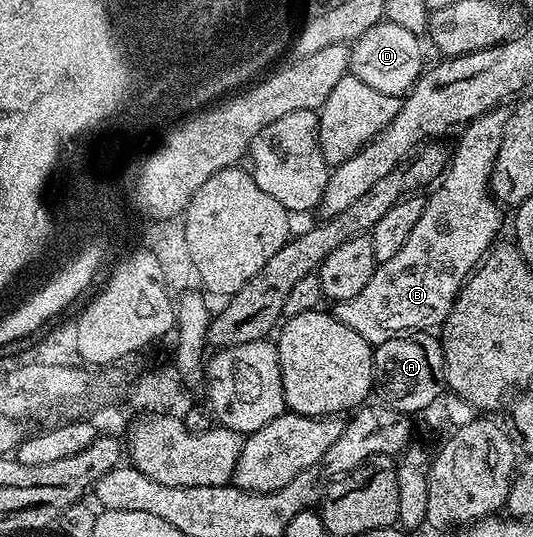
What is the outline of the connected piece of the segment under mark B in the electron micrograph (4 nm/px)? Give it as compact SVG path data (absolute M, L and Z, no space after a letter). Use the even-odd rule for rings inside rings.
M501 104L478 116L459 131L456 151L451 151L450 161L438 185L431 191L433 194L427 195L422 216L418 216L418 224L414 224L414 232L410 232L406 244L402 244L402 252L397 252L391 260L379 263L370 276L370 284L366 284L366 288L362 288L358 296L335 303L336 318L342 320L346 328L354 328L354 332L358 332L362 340L379 344L398 334L431 331L448 319L448 313L456 302L456 295L464 287L468 275L484 261L485 254L497 241L502 207L490 193L490 183L498 148L502 148L502 136L509 113L509 107Z

